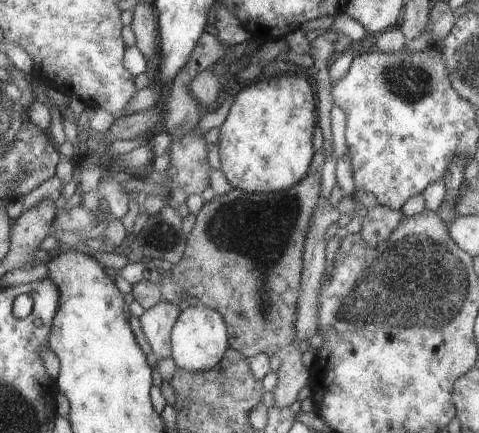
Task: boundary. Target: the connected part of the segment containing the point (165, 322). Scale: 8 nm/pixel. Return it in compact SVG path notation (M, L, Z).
M157 302L138 317L145 340L157 359L171 357L170 332L182 309L175 302Z

